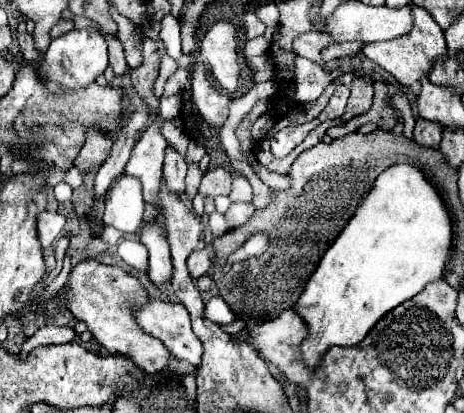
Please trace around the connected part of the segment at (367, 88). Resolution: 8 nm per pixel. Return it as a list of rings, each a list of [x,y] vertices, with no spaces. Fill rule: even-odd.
[[[343,73],[329,84],[325,89],[323,96],[332,97],[336,88],[340,85],[346,85],[351,89],[351,97],[347,103],[345,113],[341,115],[341,123],[353,119],[355,115],[363,115],[371,107],[373,99],[373,81],[369,77],[357,77],[353,73]]]

